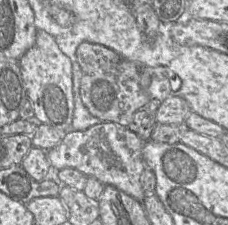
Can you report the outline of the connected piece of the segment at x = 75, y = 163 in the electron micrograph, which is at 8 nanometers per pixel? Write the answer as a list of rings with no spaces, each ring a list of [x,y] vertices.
[[[100,122],[83,131],[68,131],[58,145],[46,151],[46,155],[53,171],[74,168],[86,177],[114,186],[142,203],[145,198],[142,186],[142,174],[146,168],[144,143],[128,127],[114,122]]]

